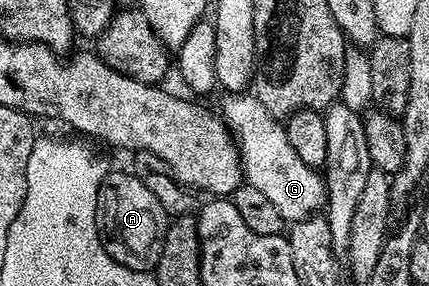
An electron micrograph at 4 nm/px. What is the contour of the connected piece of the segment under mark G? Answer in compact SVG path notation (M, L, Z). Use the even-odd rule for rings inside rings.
M227 94L222 97L223 112L222 119L231 129L239 146L239 159L243 161L243 175L246 183L255 184L257 190L263 191L277 206L284 222L303 220L306 216L316 215L325 204L325 180L316 169L310 168L301 158L297 158L297 150L289 146L287 129L274 116L261 106L261 102L253 94Z

